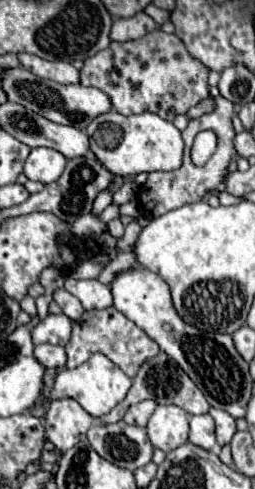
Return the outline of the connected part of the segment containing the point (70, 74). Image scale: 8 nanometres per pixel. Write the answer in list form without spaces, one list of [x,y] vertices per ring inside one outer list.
[[[21,52],[19,60],[21,60],[23,68],[31,70],[39,78],[53,80],[59,84],[79,84],[79,70],[73,68],[73,64],[69,64],[69,62],[63,62],[63,60],[49,62],[49,60],[43,60],[43,58],[27,54],[27,52]]]

